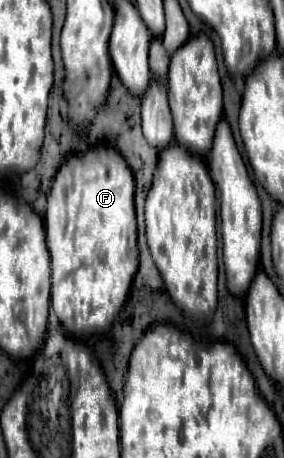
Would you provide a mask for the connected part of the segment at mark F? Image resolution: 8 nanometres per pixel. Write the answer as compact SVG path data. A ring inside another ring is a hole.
M99 144L85 154L73 152L63 160L47 196L45 230L51 254L51 300L55 316L69 336L77 336L79 332L105 334L113 324L115 314L121 310L137 272L135 176L119 150Z

